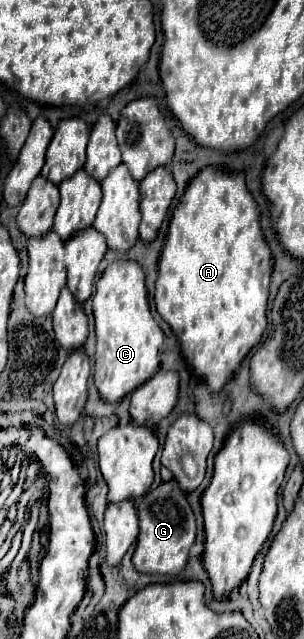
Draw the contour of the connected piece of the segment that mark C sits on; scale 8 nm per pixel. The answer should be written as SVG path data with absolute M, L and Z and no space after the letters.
M115 260L105 268L95 286L93 314L97 334L95 386L103 400L119 402L159 370L165 340L161 326L151 316L145 274L135 260Z

